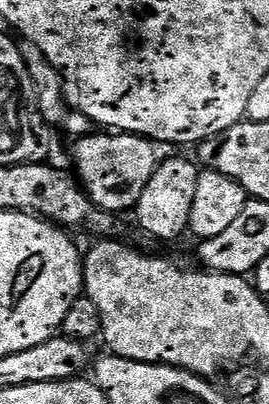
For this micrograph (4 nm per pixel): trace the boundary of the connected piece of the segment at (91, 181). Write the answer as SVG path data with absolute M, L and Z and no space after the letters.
M90 134L80 137L76 141L77 144L73 148L73 160L77 163L76 179L79 181L80 187L85 189L85 193L89 195L89 199L104 212L115 212L125 214L125 211L136 209L139 198L143 194L143 186L147 186L147 182L151 182L151 174L155 174L159 163L159 155L155 149L154 141L144 137L132 134L101 134L105 136L97 136L98 134Z

